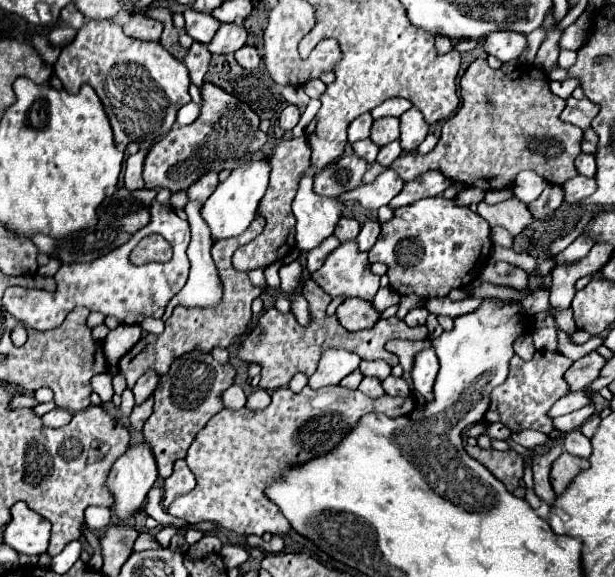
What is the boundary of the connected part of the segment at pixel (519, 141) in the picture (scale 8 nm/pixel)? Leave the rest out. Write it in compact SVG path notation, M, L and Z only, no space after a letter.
M476 58L460 78L460 110L442 126L436 148L428 154L400 154L390 166L404 182L428 170L440 170L446 178L456 178L466 186L494 190L510 186L518 172L534 170L550 184L562 184L578 174L574 160L580 156L582 130L564 124L560 114L566 100L552 94L548 74L532 64L522 64L504 74L492 70L484 58Z

